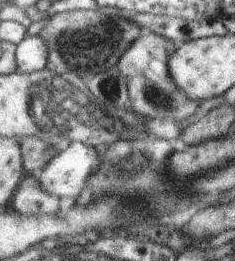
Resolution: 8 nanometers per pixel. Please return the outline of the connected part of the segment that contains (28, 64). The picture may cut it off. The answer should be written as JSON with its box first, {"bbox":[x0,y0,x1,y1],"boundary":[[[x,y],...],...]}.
{"bbox":[18,36,51,72],"boundary":[[[28,36],[19,45],[18,57],[20,71],[41,72],[50,65],[51,47],[42,36]]]}

